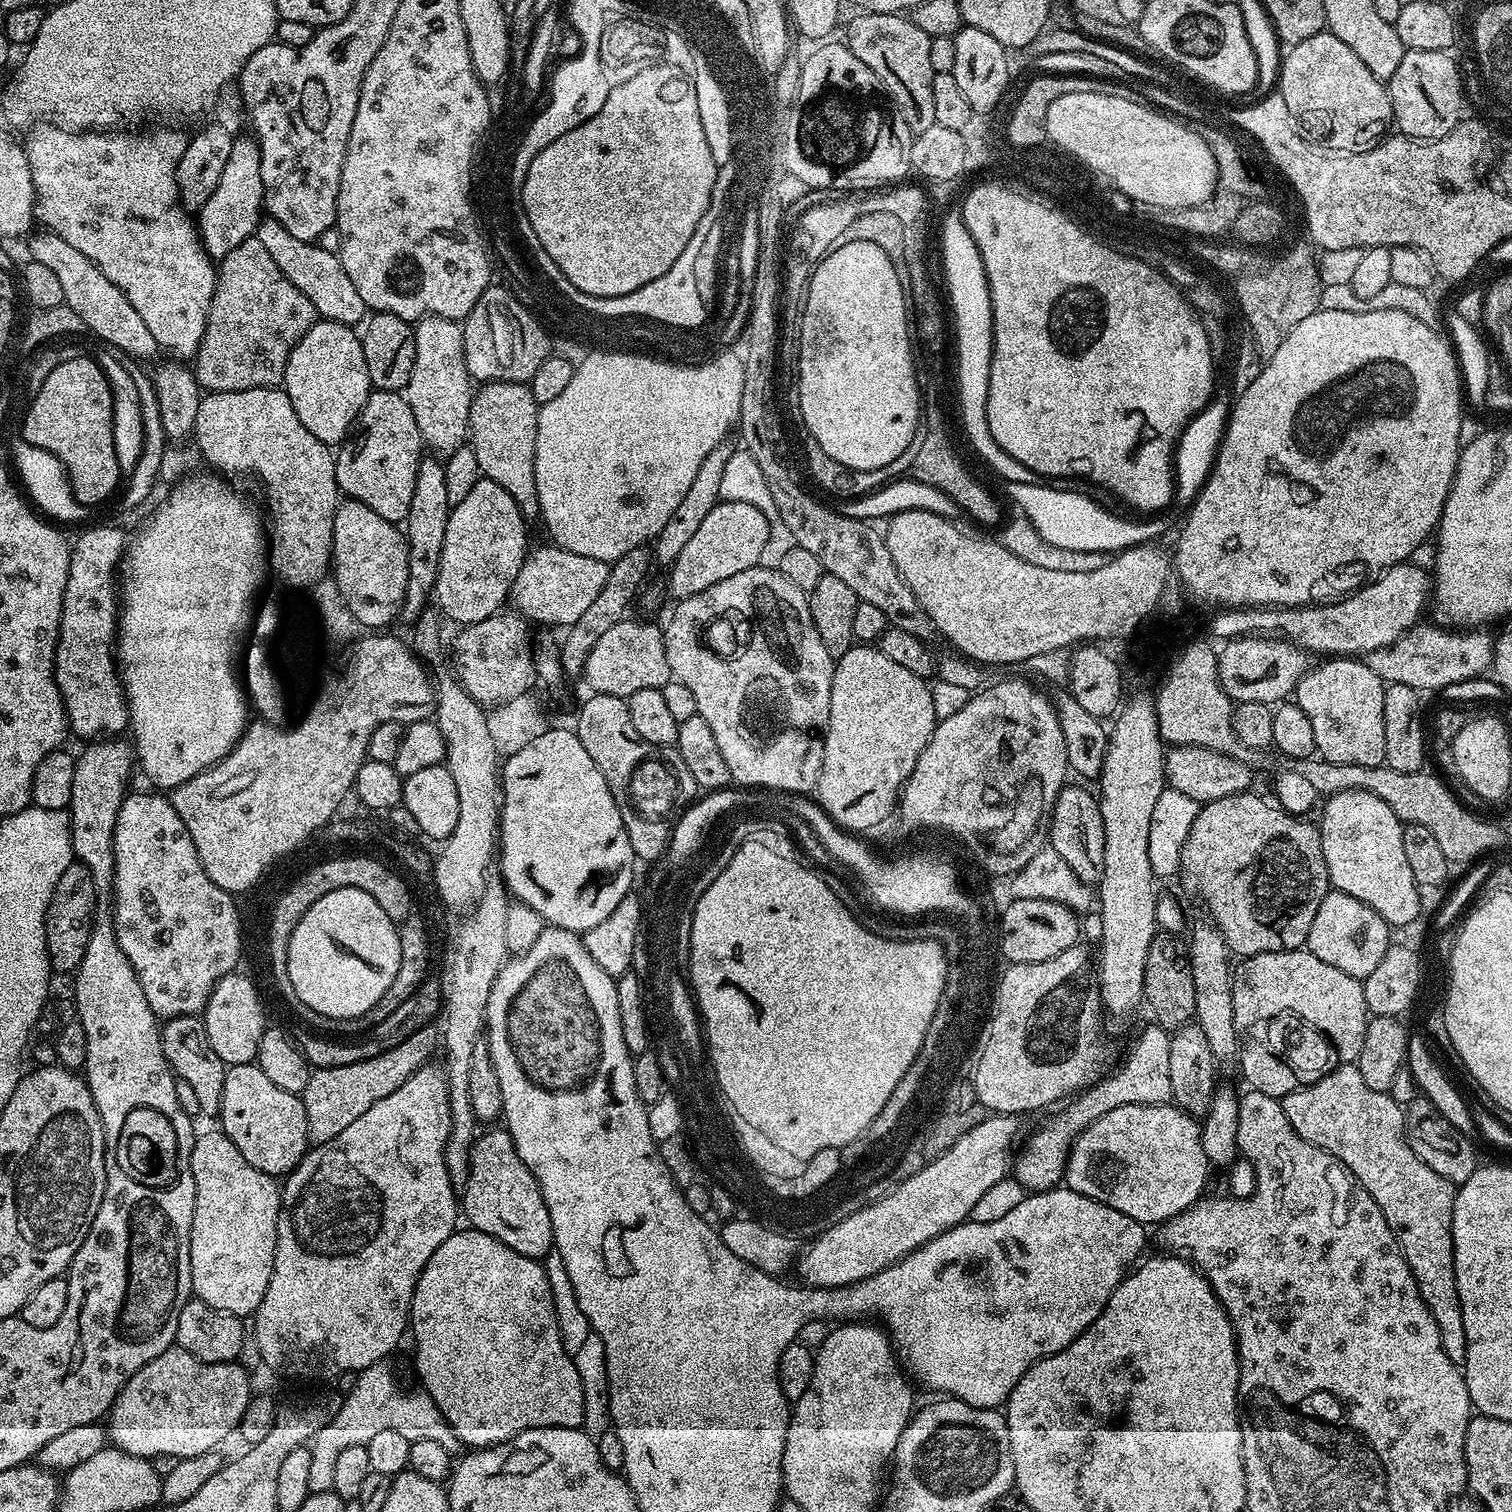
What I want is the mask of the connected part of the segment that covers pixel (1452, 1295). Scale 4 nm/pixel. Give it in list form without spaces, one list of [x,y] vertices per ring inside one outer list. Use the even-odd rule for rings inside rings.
[[[1355,1063],[1340,1064],[1330,1074],[1326,1074],[1326,1078],[1318,1078],[1318,1082],[1313,1084],[1299,1085],[1282,1098],[1282,1103],[1286,1118],[1297,1134],[1306,1138],[1306,1142],[1334,1154],[1334,1158],[1338,1158],[1351,1170],[1357,1182],[1368,1191],[1370,1198],[1378,1202],[1378,1210],[1382,1210],[1382,1218],[1386,1218],[1386,1226],[1390,1226],[1414,1274],[1422,1302],[1426,1302],[1430,1314],[1434,1314],[1434,1322],[1438,1322],[1438,1334],[1442,1338],[1442,1350],[1446,1350],[1446,1358],[1463,1365],[1466,1358],[1466,1325],[1462,1323],[1458,1282],[1454,1274],[1452,1237],[1457,1185],[1442,1178],[1442,1174],[1434,1174],[1434,1170],[1430,1170],[1430,1166],[1426,1166],[1426,1162],[1414,1154],[1408,1144],[1408,1135],[1404,1132],[1405,1109],[1389,1093],[1370,1090]]]

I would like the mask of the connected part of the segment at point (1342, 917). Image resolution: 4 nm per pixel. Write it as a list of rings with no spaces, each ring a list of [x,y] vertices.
[[[1329,890],[1326,898],[1322,898],[1322,906],[1318,906],[1318,914],[1314,914],[1306,948],[1314,954],[1314,958],[1322,958],[1322,962],[1330,962],[1330,966],[1338,966],[1338,970],[1346,974],[1363,978],[1370,974],[1370,970],[1374,970],[1374,966],[1378,966],[1378,962],[1382,962],[1382,954],[1386,954],[1390,943],[1388,932],[1389,924],[1374,909],[1366,906],[1366,902],[1358,902],[1358,898],[1345,892]]]

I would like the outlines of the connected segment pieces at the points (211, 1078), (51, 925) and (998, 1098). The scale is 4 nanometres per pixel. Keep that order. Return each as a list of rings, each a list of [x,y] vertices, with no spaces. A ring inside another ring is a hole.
[[[199,1015],[175,1016],[172,1020],[163,1021],[160,1030],[160,1041],[166,1062],[172,1068],[177,1080],[187,1082],[198,1097],[198,1106],[206,1117],[219,1117],[222,1104],[222,1082],[226,1065],[218,1054],[214,1054],[214,1046],[210,1046],[210,1038],[206,1038],[206,1026]]]
[[[79,862],[66,866],[62,878],[58,878],[58,886],[54,886],[46,918],[46,950],[53,973],[72,974],[79,968],[94,927],[94,917],[98,911],[96,903],[98,903],[96,887],[88,867]]]
[[[1077,942],[1070,950],[1062,950],[1062,954],[1054,954],[1054,958],[1046,958],[1046,962],[1034,962],[1033,964],[1014,964],[1009,963],[1007,965],[1008,969],[1000,976],[1000,981],[996,984],[996,992],[992,996],[992,1004],[990,1009],[990,1015],[987,1017],[986,1023],[983,1025],[982,1029],[982,1042],[984,1040],[984,1045],[980,1048],[980,1057],[976,1060],[976,1073],[972,1076],[972,1084],[976,1087],[976,1096],[980,1099],[980,1104],[992,1114],[1025,1114],[1024,1112],[1036,1112],[1039,1108],[1046,1108],[1050,1104],[1056,1103],[1058,1100],[1067,1101],[1069,1097],[1073,1094],[1079,1093],[1081,1090],[1095,1084],[1098,1080],[1105,1075],[1106,1069],[1104,1069],[1104,1040],[1100,1037],[1100,1012],[1102,1016],[1102,1005],[1100,1002],[1100,985],[1098,983],[1097,973],[1094,971],[1094,960],[1088,957],[1088,952],[1083,948],[1085,945],[1083,943]]]

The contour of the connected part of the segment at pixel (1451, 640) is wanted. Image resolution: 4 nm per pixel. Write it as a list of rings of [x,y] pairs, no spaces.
[[[1427,622],[1421,623],[1412,631],[1405,632],[1404,636],[1398,638],[1393,644],[1369,652],[1366,656],[1366,663],[1370,666],[1370,670],[1374,670],[1374,674],[1378,674],[1378,678],[1384,680],[1385,685],[1410,686],[1421,694],[1439,693],[1446,686],[1483,677],[1491,669],[1494,655],[1493,633],[1488,633],[1488,630],[1449,630],[1444,626],[1439,627],[1435,628],[1434,625],[1427,624]]]

